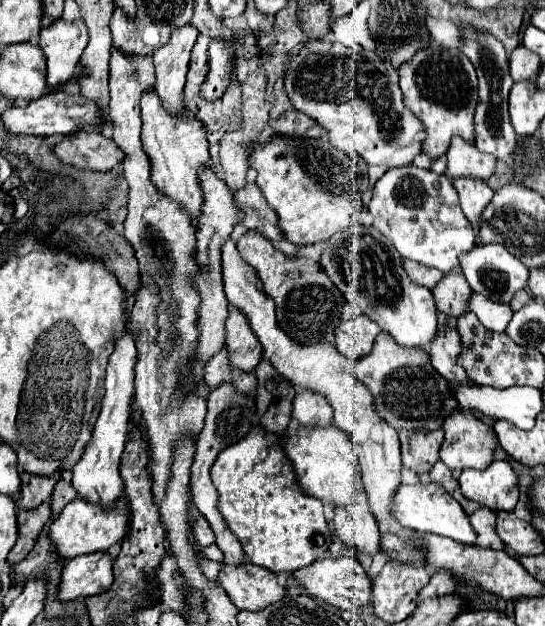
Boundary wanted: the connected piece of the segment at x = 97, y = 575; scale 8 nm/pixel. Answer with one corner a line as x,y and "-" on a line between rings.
107,551
75,557
67,561
59,585
59,599
91,597
107,591
113,583
113,559

